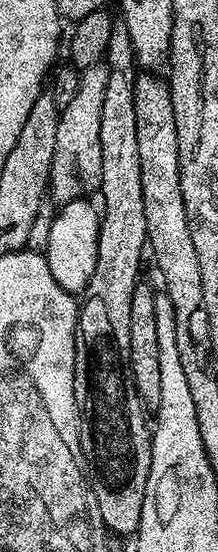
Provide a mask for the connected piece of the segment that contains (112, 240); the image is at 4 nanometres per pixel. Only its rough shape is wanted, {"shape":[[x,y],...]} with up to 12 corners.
{"shape":[[112,25],[104,208],[78,306],[80,452],[113,535],[140,529],[152,431],[130,372],[148,233],[138,63]]}

